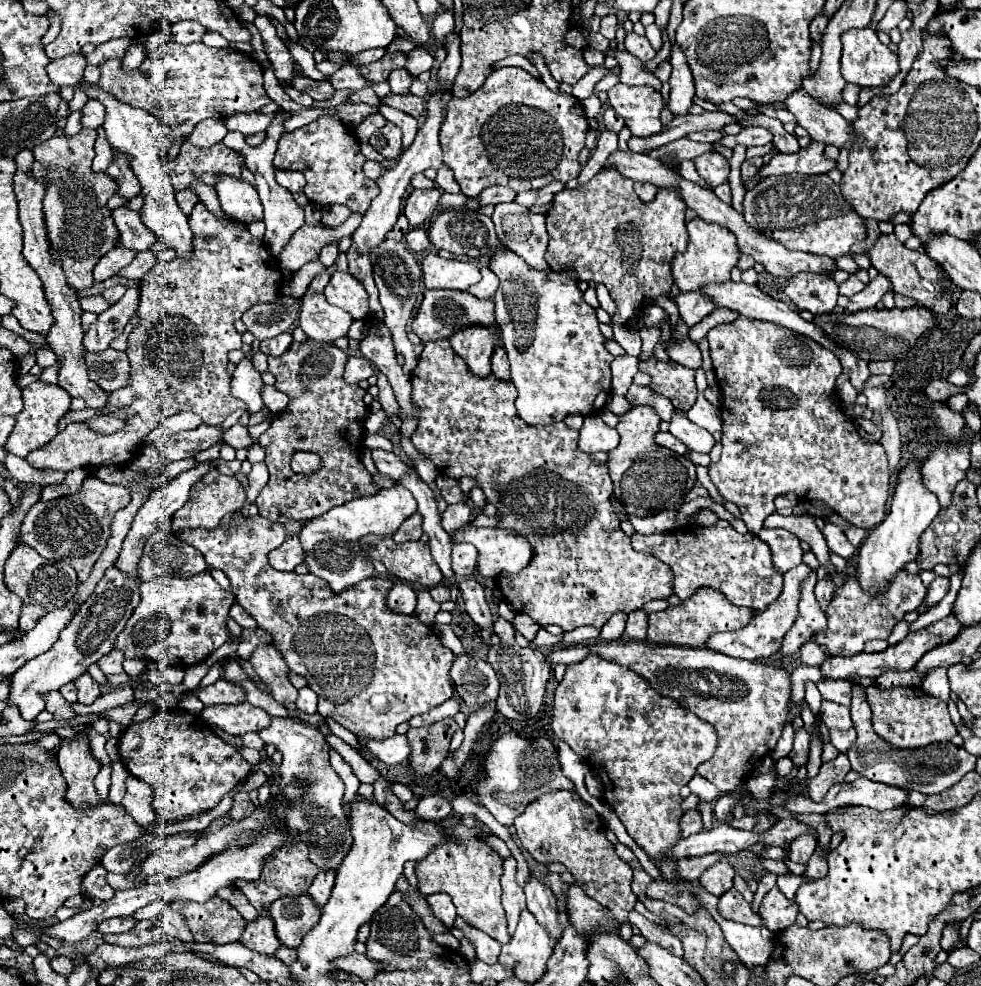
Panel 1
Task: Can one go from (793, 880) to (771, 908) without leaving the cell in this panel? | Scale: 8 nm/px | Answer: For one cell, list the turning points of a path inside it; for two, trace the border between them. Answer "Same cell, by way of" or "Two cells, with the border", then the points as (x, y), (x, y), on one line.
Two cells, with the border (776, 886), (778, 886), (778, 889), (780, 889), (780, 891), (782, 891), (782, 893), (784, 893), (784, 895), (788, 897), (788, 899), (795, 900)

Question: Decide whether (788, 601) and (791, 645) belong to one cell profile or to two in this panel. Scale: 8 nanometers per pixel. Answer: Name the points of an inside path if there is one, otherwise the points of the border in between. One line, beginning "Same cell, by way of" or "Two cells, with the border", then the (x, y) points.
Two cells, with the border (778, 655), (785, 634), (798, 620), (803, 582), (808, 580), (814, 571)

